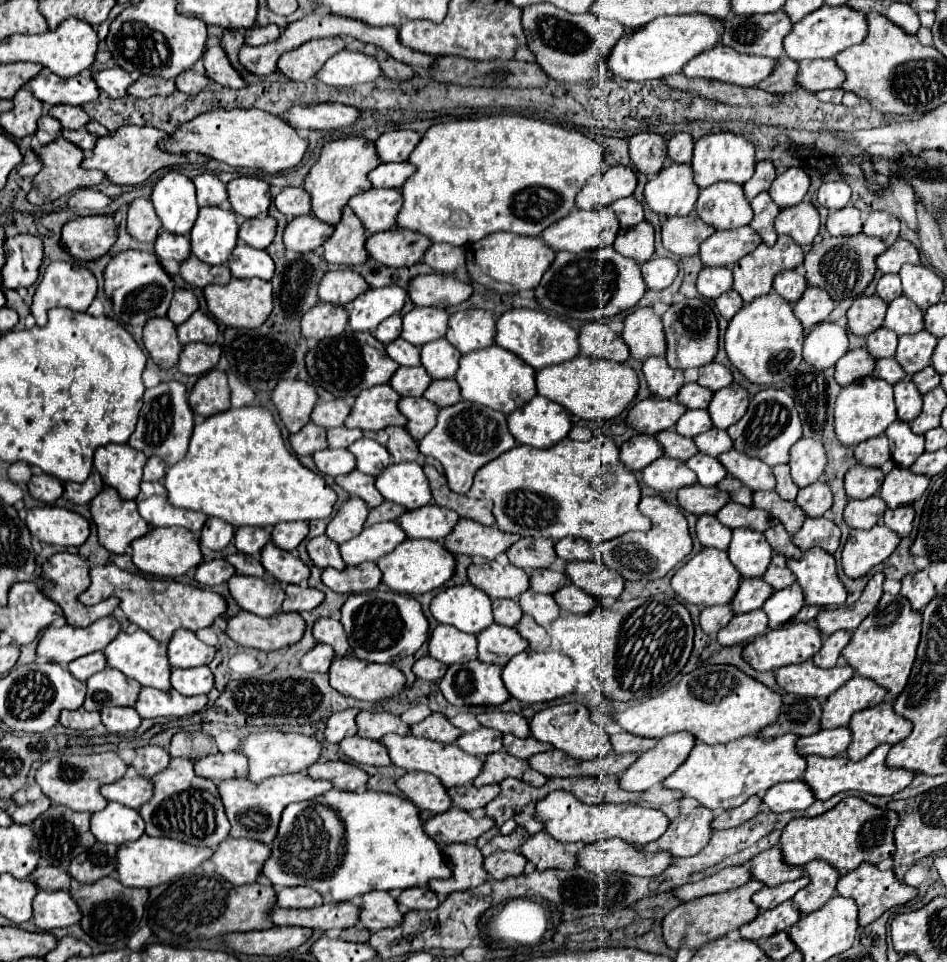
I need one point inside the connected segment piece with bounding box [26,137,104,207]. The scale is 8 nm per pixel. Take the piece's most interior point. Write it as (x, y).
(61, 173)

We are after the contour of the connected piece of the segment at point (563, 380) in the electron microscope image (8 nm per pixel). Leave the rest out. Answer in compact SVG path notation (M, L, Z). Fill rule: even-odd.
M578 355L574 361L550 365L536 373L538 393L560 403L578 419L614 419L618 417L638 393L636 371L626 363L592 359Z

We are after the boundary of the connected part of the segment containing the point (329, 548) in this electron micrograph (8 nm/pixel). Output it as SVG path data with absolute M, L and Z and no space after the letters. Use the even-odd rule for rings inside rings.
M320 535L320 537L314 537L308 541L308 555L310 559L318 565L318 567L334 567L334 569L344 569L346 563L342 561L340 557L340 551L338 551L338 543L330 541L326 535Z

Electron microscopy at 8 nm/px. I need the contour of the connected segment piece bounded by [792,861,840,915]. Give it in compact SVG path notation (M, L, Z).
M810 861L802 867L802 871L810 877L810 883L792 897L792 903L798 907L802 915L806 915L820 909L836 895L834 887L840 873L834 871L830 863L822 863L822 861Z

